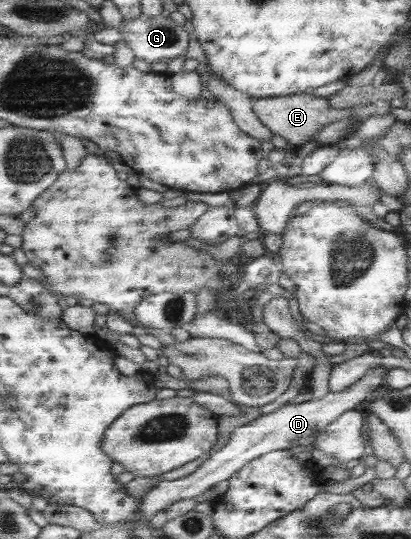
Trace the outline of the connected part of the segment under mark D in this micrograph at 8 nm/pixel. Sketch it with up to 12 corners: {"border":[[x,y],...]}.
{"border":[[370,367],[345,391],[283,405],[238,427],[195,473],[142,498],[151,521],[209,493],[266,453],[312,445],[380,387]]}

